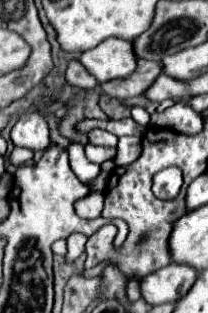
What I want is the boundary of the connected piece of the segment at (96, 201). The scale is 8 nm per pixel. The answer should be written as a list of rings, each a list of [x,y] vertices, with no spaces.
[[[89,193],[87,197],[75,203],[75,211],[79,213],[79,217],[87,217],[87,219],[99,217],[101,209],[103,209],[103,193]]]

